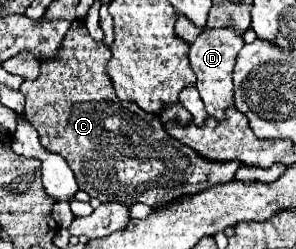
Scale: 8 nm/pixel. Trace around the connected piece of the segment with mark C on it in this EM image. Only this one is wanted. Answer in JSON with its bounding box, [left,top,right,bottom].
[20,20,242,208]

